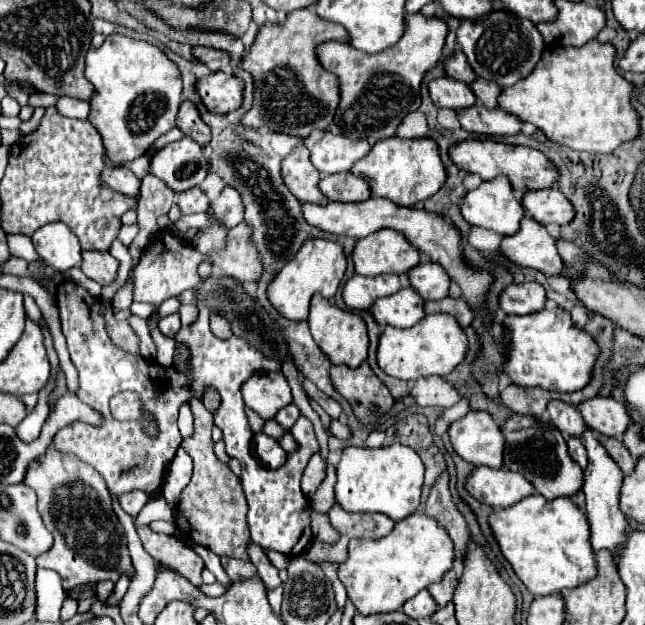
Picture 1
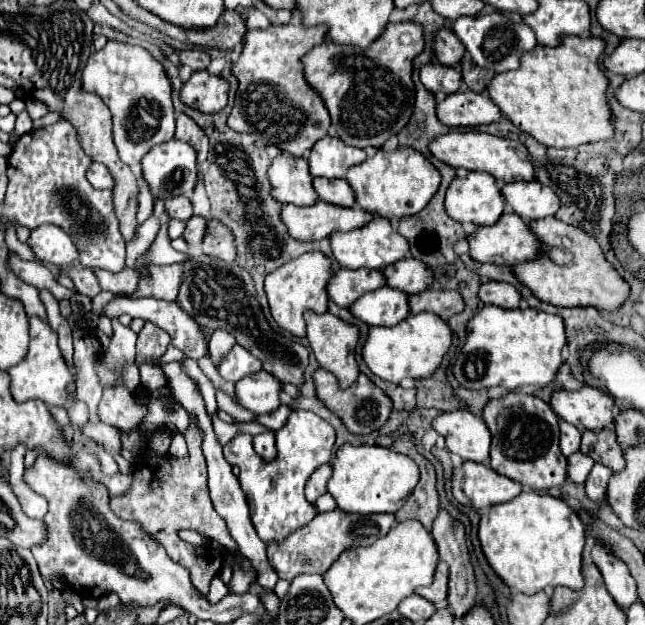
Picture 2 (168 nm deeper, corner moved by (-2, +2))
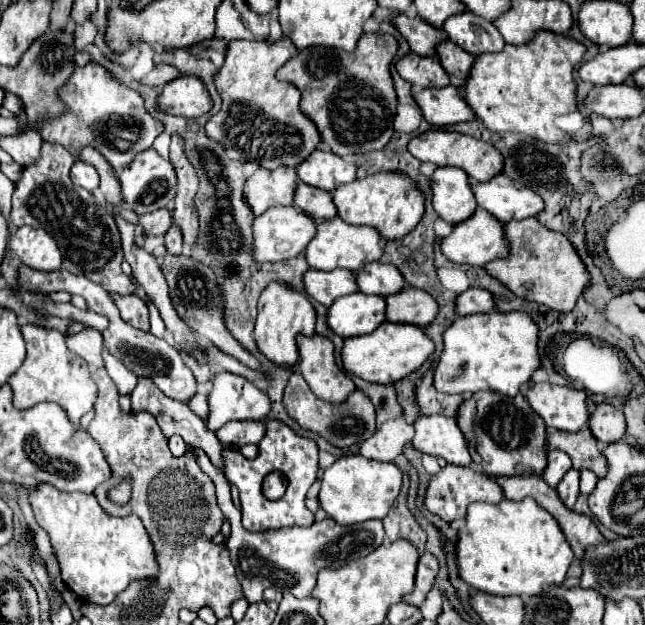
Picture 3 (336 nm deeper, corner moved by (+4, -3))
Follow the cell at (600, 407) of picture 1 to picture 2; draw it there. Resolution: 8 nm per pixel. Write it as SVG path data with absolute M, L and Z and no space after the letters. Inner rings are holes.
M583 386L579 390L559 390L551 398L551 406L557 416L573 422L577 428L603 430L615 424L615 400L597 388Z

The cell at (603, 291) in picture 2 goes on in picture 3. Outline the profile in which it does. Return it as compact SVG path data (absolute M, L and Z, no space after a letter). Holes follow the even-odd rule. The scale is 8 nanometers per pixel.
M535 217L505 223L503 231L509 243L509 255L493 259L485 265L485 271L523 299L531 299L557 311L571 311L577 297L589 285L589 273L573 245L561 233L543 227Z

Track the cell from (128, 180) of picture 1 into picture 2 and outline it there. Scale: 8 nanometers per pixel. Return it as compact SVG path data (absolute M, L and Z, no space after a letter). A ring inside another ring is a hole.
M93 162L91 168L87 170L87 180L95 186L95 188L113 188L113 176L109 174L109 170L105 170L105 166L101 166L99 162Z

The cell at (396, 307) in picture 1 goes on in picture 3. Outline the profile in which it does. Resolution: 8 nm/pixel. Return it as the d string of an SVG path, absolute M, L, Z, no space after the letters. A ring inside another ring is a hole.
M351 293L335 299L327 309L327 327L347 339L375 331L385 321L385 299L379 295Z

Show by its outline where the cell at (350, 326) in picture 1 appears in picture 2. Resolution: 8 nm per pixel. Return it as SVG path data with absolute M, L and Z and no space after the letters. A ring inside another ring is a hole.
M307 310L305 322L307 322L307 338L309 338L309 344L315 352L319 366L333 372L339 378L343 388L351 386L359 376L359 366L357 366L357 360L355 360L355 348L359 346L359 340L361 340L359 328L355 324L349 324L349 322L337 318L331 312L313 314L311 310Z

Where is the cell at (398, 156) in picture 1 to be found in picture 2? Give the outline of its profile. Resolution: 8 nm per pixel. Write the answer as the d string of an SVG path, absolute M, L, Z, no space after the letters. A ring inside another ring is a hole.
M379 148L373 158L351 166L347 180L355 190L357 206L383 218L399 220L407 214L417 214L427 206L441 184L441 174L421 152L413 148L397 148L395 152Z

